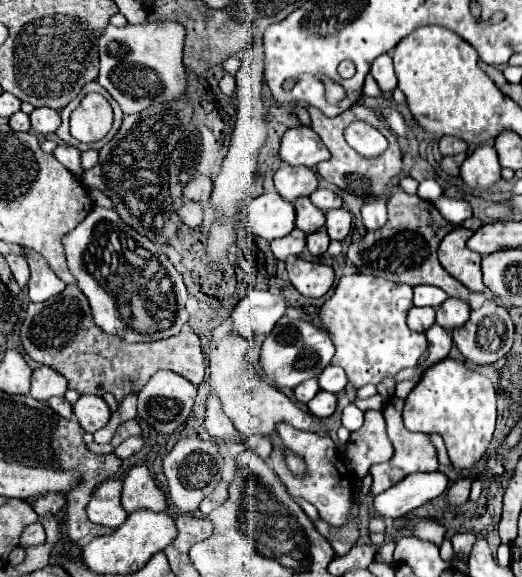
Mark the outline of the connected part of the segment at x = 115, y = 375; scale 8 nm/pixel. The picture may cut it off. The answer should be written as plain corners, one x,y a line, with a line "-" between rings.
66,286
66,290
58,296
52,296
50,300
40,302
40,304
30,304
28,310
26,310
26,318
20,326
20,338
22,338
22,346
24,346
26,354
32,360
60,372
68,380
68,386
78,390
80,394
102,396
104,392
112,392
116,396
116,400
120,402
126,394
140,392
142,386
150,380
150,376
158,370
178,372
178,374
186,376
196,386
204,380
204,354
202,354
202,348
200,348
200,338
192,330
188,332
184,328
178,336
172,336
168,340
146,342
146,344
128,344
128,342
120,340
118,336
110,336
110,334
102,332
92,322
88,300
78,286

